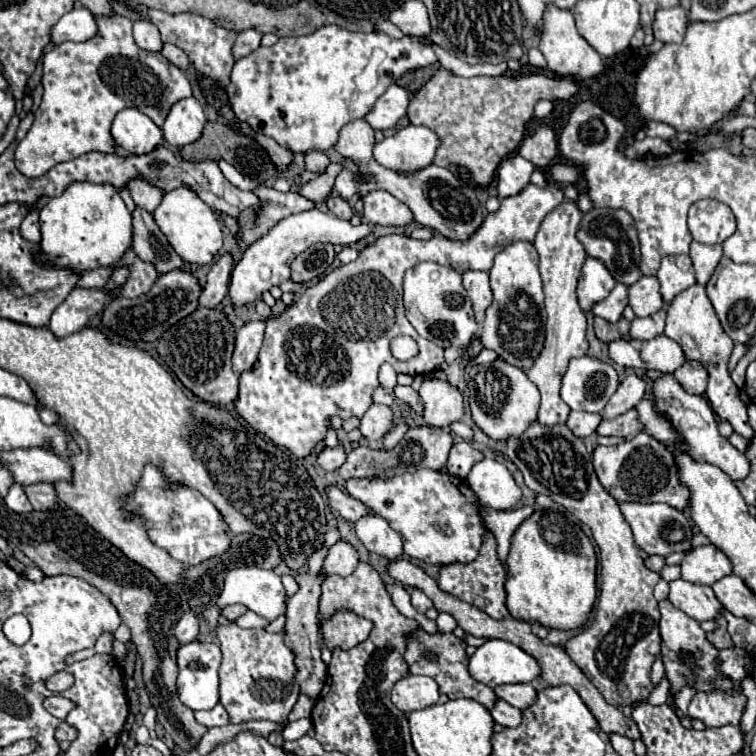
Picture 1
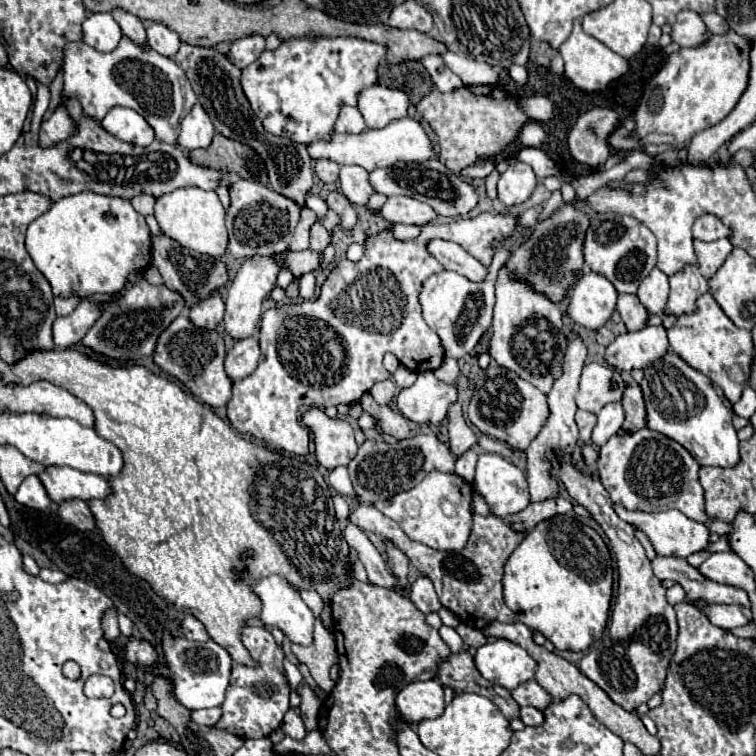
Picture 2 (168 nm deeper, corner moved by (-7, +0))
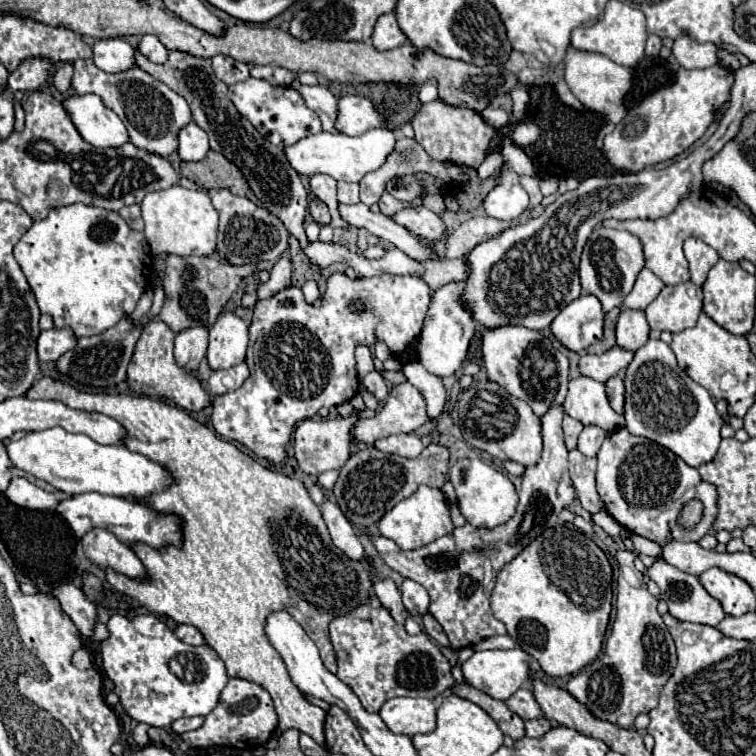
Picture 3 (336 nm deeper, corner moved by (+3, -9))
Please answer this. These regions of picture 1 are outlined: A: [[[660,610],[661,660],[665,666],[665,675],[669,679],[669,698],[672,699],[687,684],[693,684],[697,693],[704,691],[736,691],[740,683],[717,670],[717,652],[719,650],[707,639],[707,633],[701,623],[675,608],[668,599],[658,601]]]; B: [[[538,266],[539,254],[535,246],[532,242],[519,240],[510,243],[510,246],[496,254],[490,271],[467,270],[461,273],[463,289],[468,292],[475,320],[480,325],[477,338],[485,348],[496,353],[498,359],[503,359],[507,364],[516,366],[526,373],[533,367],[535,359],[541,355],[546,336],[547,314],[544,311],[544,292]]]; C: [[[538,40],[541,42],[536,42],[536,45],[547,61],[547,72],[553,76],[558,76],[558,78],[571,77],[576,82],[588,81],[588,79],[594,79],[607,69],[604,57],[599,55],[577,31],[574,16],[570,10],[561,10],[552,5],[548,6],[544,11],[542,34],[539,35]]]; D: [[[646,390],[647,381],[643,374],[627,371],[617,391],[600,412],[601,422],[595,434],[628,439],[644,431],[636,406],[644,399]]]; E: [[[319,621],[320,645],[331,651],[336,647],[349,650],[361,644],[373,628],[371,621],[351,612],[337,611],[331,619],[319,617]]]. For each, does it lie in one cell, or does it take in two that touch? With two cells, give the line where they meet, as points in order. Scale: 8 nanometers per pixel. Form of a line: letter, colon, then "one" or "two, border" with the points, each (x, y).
A: one
B: two, border (489, 271), (491, 300), (486, 307), (481, 325)
C: one
D: two, border (635, 407), (629, 408), (614, 418), (601, 421)
E: one

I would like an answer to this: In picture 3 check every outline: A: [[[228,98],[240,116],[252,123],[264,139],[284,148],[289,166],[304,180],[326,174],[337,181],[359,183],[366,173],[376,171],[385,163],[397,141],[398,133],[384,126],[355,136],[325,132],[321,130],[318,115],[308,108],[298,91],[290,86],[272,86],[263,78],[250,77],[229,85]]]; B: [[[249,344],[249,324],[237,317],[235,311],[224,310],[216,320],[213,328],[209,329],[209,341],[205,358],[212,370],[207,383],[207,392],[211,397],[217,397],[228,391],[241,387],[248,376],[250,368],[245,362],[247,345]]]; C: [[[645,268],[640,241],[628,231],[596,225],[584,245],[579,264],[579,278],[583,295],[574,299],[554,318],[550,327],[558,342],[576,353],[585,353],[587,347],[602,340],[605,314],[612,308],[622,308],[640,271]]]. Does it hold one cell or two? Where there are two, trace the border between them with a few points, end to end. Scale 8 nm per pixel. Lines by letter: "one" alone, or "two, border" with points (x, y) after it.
A: two, border (321, 132), (297, 139), (284, 148)
B: two, border (244, 362), (238, 362), (228, 368), (213, 370)
C: two, border (583, 294), (592, 294), (599, 301), (604, 314)

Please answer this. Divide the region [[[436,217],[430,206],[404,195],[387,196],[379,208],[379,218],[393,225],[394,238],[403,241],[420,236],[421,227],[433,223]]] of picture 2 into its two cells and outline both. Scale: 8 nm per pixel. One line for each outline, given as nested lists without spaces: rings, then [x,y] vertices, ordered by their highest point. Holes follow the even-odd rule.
[[[404,195],[387,196],[386,202],[379,208],[379,218],[388,221],[390,225],[404,224],[419,227],[433,223],[437,217],[434,210],[424,202]]]
[[[393,225],[394,238],[398,240],[408,241],[410,239],[417,238],[421,234],[421,227],[416,225]]]

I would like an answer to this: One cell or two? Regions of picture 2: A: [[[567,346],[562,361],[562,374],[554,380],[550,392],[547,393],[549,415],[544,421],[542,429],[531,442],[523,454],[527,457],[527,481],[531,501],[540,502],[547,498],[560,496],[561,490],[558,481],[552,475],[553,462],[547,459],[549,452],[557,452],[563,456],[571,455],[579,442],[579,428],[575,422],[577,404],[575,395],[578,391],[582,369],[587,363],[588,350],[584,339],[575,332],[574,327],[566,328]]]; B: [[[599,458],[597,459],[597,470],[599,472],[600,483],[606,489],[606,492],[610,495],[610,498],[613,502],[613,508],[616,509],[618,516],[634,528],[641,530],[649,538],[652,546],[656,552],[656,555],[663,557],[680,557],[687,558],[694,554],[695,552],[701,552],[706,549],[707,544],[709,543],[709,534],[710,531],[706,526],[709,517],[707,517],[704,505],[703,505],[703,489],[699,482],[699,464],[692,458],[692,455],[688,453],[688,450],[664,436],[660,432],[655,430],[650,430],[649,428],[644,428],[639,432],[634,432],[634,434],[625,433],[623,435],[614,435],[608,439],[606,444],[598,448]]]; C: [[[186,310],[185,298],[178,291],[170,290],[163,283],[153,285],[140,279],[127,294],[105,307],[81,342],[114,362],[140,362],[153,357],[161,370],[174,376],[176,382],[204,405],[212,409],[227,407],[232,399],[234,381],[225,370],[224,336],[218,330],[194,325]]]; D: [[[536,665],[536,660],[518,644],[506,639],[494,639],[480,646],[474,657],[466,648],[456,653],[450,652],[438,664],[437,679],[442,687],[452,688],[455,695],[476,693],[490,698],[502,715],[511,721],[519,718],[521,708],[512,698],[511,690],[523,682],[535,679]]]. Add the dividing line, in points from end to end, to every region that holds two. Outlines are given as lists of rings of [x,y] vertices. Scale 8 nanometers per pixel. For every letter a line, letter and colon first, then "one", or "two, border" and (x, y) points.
A: one
B: two, border (613, 505), (617, 504), (630, 510), (679, 509), (692, 519), (705, 524)
C: two, border (184, 313), (157, 338), (152, 352), (153, 356)
D: two, border (474, 657), (475, 668), (485, 679), (498, 683), (510, 690)

